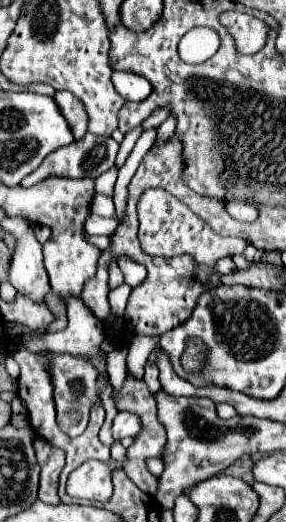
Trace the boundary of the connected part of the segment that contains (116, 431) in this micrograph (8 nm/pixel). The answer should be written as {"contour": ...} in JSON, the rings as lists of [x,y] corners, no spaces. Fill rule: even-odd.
{"contour":[[[118,412],[118,416],[112,422],[112,436],[114,438],[136,436],[138,430],[142,430],[142,422],[136,414],[130,414],[130,412]]]}

